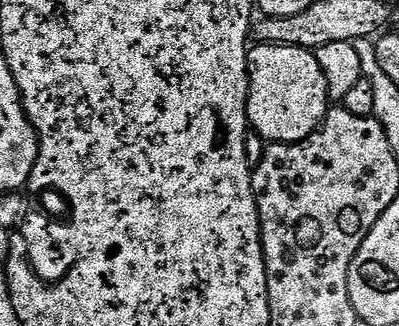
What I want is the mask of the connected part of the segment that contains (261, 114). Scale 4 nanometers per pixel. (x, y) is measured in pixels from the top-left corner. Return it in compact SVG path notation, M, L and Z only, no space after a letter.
M262 43L248 53L248 122L268 143L301 143L320 130L330 110L327 83L315 51Z

